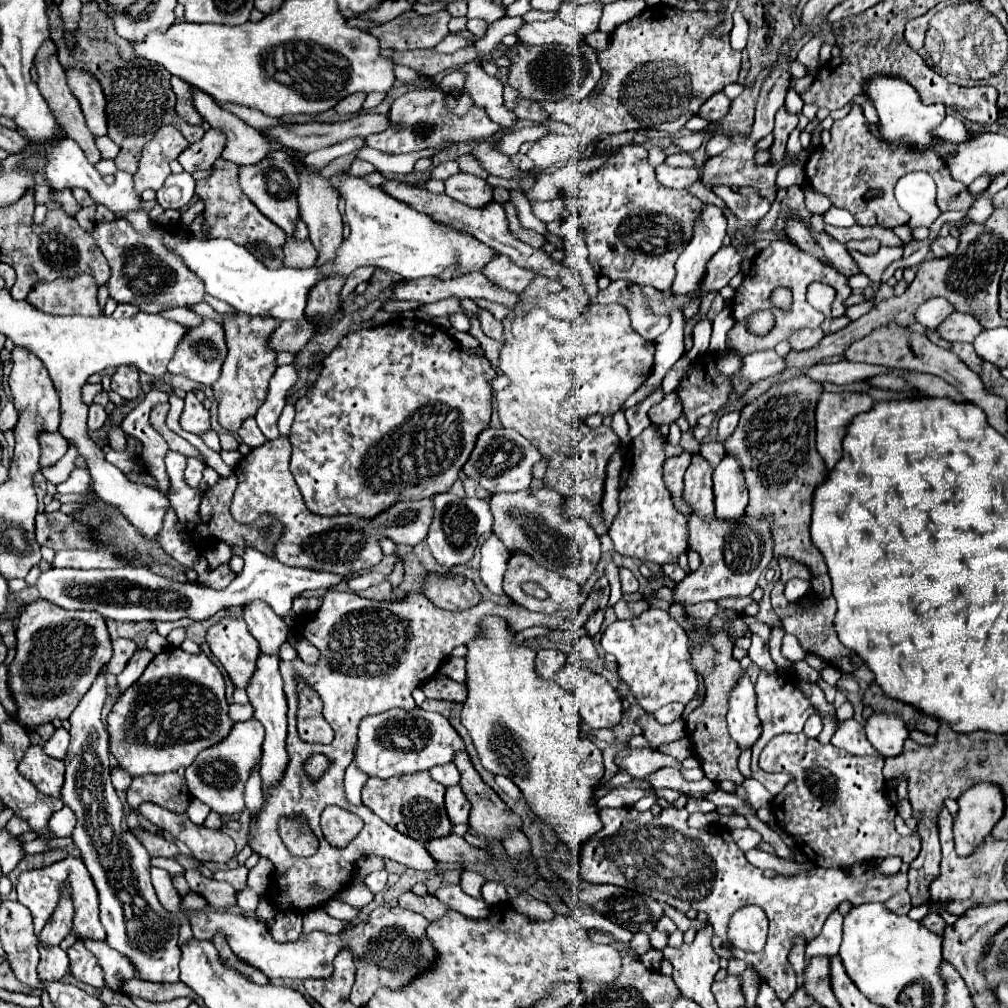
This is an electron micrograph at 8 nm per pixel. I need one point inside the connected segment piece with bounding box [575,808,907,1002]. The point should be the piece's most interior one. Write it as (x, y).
(702, 869)

